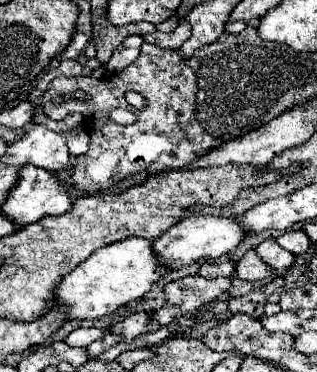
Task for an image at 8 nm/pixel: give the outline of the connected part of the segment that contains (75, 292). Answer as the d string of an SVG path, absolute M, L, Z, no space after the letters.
M126 238L96 250L86 262L76 266L76 270L72 270L54 290L54 300L48 302L48 310L64 306L66 320L96 320L136 298L142 298L142 294L146 294L166 272L168 270L160 266L158 256L152 250L152 240Z

